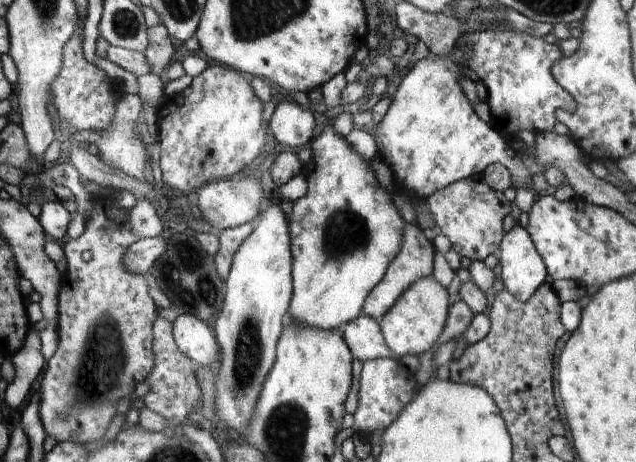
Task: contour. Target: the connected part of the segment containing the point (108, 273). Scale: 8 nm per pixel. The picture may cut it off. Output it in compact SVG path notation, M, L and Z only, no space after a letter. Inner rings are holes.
M97 200L83 233L71 238L62 247L67 261L60 276L57 300L58 344L53 357L47 362L39 400L42 426L46 435L53 437L58 444L99 444L115 415L115 403L127 395L131 396L135 385L141 383L154 369L156 354L153 349L153 327L157 323L157 307L147 293L149 287L143 274L127 271L122 263L126 251L140 238L133 231L130 211L122 210L112 200Z

